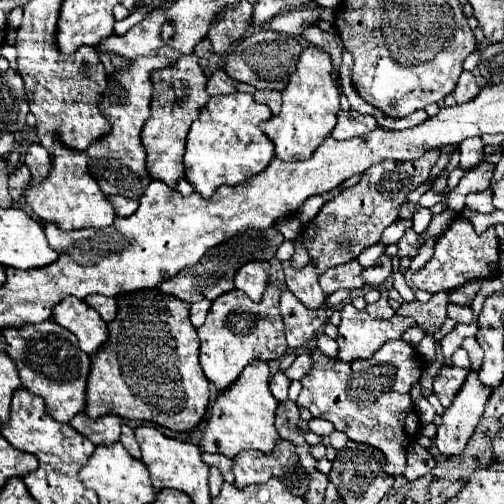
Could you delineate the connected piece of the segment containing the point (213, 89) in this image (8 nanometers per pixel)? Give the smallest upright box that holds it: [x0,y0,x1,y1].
[206,68,254,96]

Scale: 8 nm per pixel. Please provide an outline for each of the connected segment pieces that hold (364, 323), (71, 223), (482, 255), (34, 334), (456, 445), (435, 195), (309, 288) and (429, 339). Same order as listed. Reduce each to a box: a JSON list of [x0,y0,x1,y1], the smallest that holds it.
[[338,304,414,362],[26,142,116,230],[412,212,500,294],[2,320,90,422],[436,372,490,456],[422,190,448,208],[286,266,326,310],[418,334,434,362]]

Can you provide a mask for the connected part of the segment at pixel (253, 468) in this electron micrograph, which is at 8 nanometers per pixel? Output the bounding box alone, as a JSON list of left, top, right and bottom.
[234,440,300,490]

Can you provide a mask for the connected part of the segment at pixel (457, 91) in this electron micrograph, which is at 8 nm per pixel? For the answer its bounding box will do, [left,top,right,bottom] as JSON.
[454,72,478,104]

